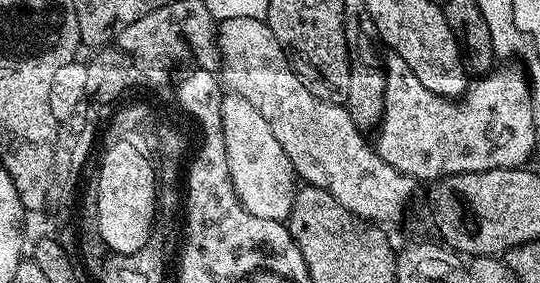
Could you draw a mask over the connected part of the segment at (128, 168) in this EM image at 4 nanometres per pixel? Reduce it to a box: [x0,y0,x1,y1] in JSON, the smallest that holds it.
[96,139,158,255]

